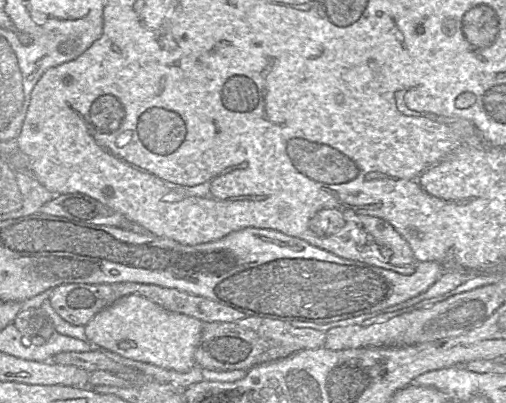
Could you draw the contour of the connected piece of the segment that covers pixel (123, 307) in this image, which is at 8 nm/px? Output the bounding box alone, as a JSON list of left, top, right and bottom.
[85,295,202,373]

